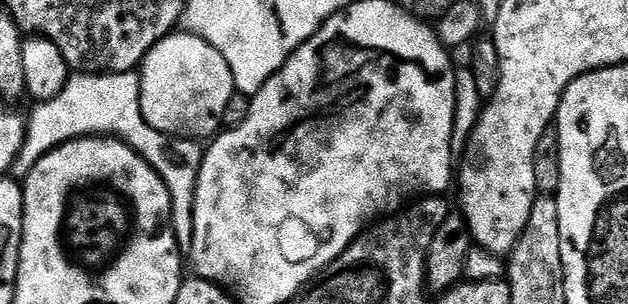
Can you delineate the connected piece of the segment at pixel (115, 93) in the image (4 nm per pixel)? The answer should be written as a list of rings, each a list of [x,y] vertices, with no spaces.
[[[136,71],[76,73],[69,78],[58,97],[37,102],[35,106],[32,119],[30,115],[27,120],[28,138],[24,140],[18,160],[19,166],[24,169],[34,166],[45,153],[71,139],[112,137],[117,133],[132,137],[128,135],[142,127],[140,76]]]

